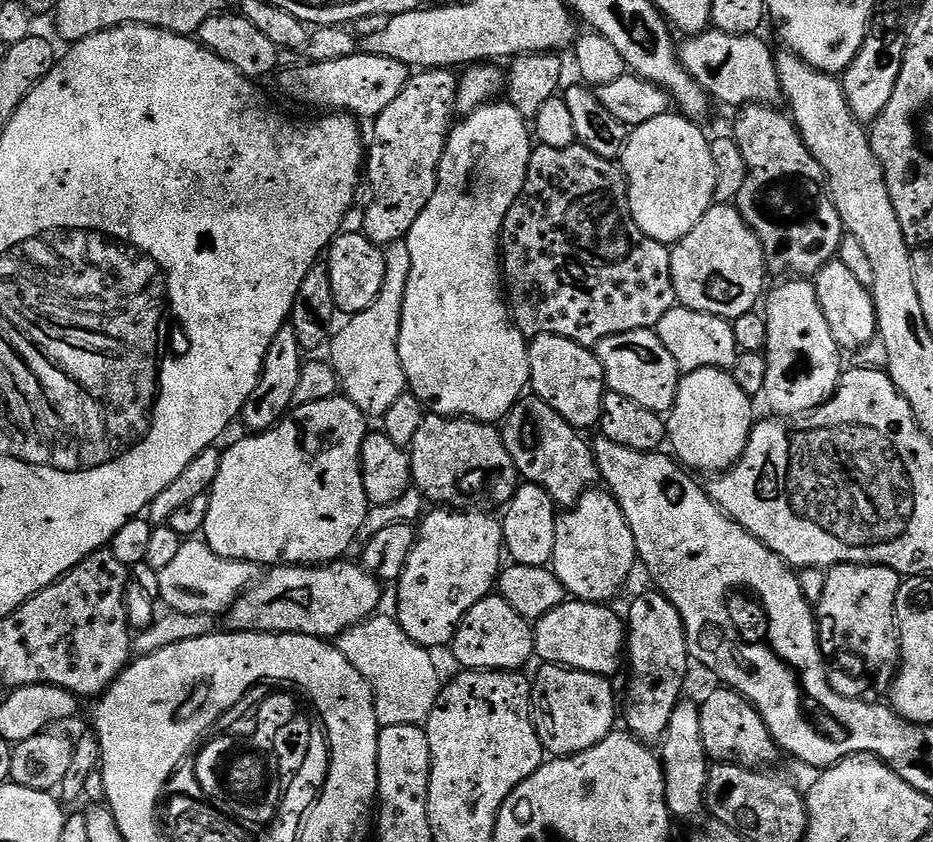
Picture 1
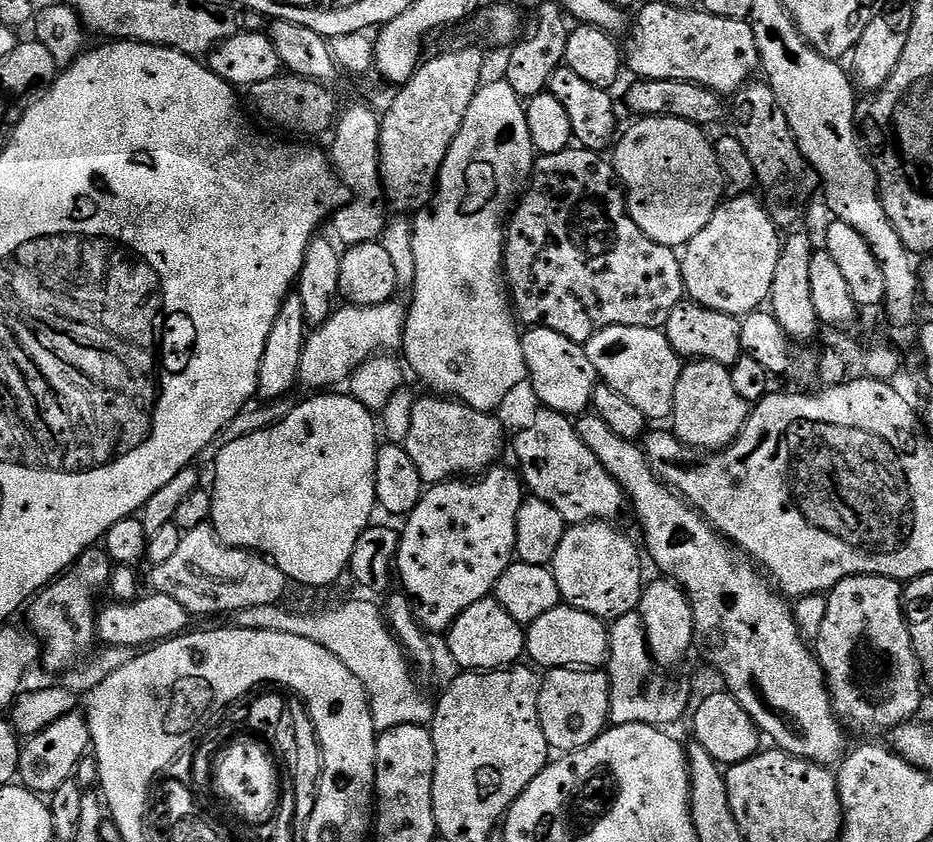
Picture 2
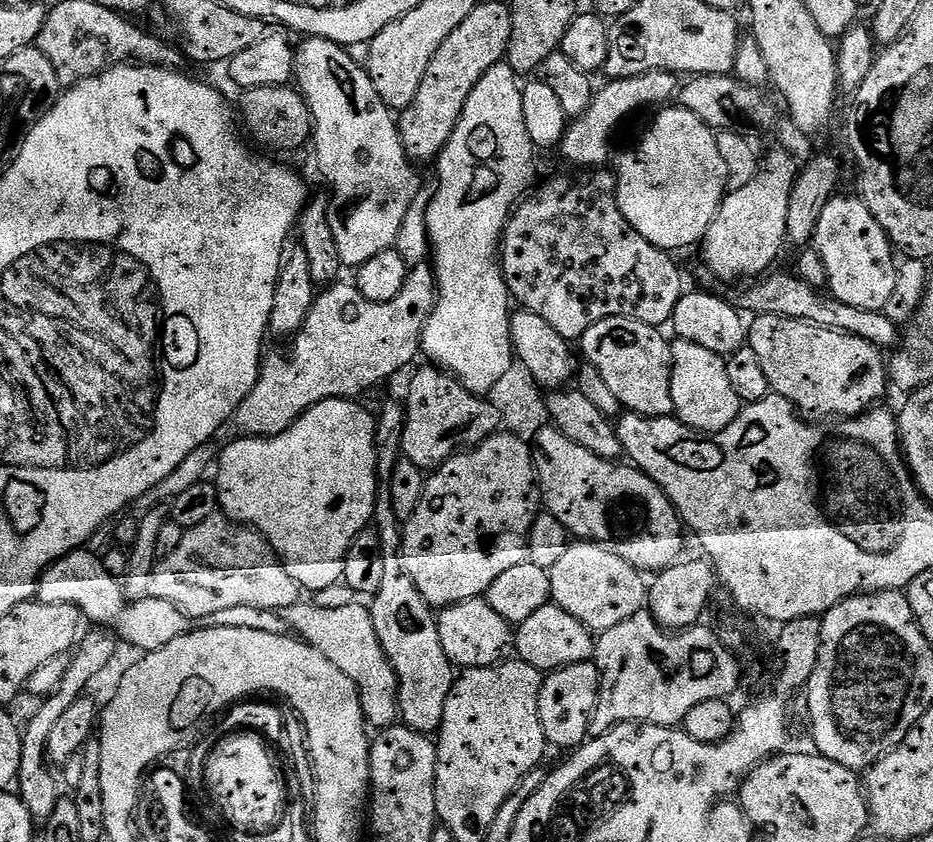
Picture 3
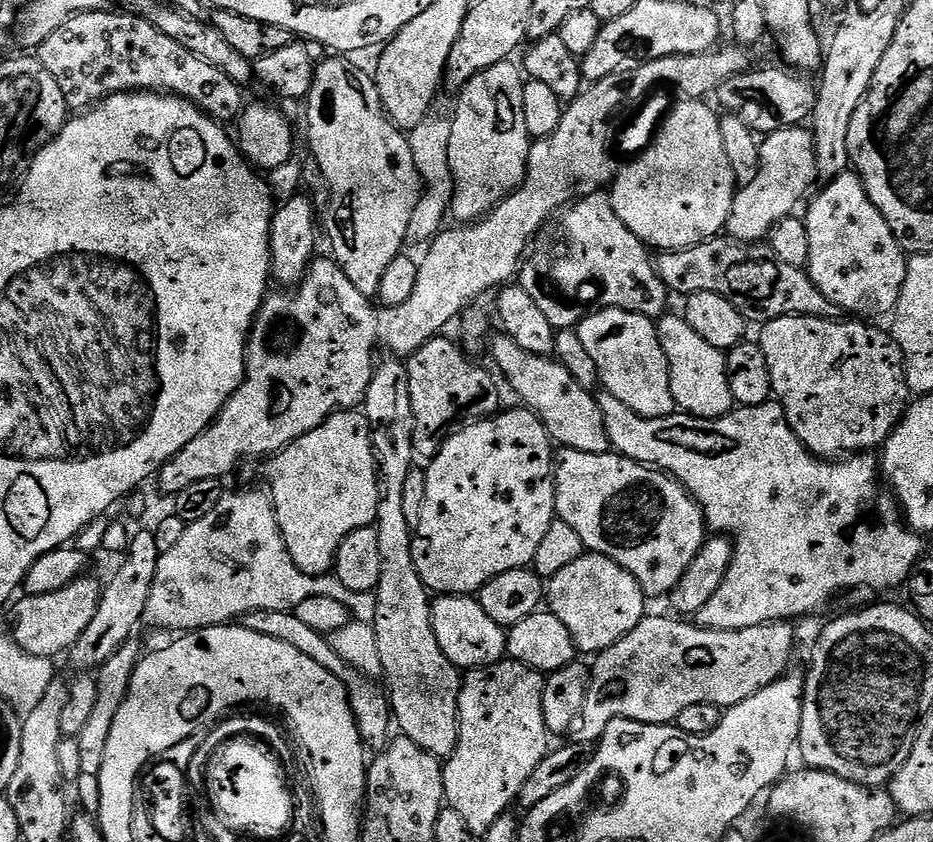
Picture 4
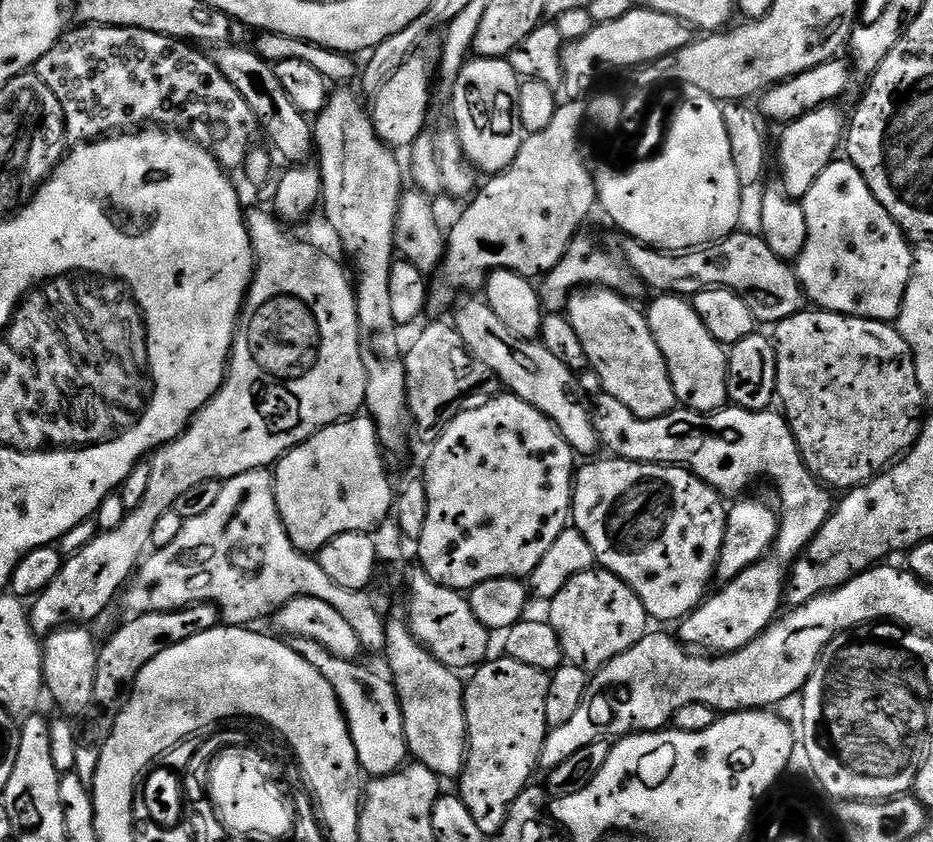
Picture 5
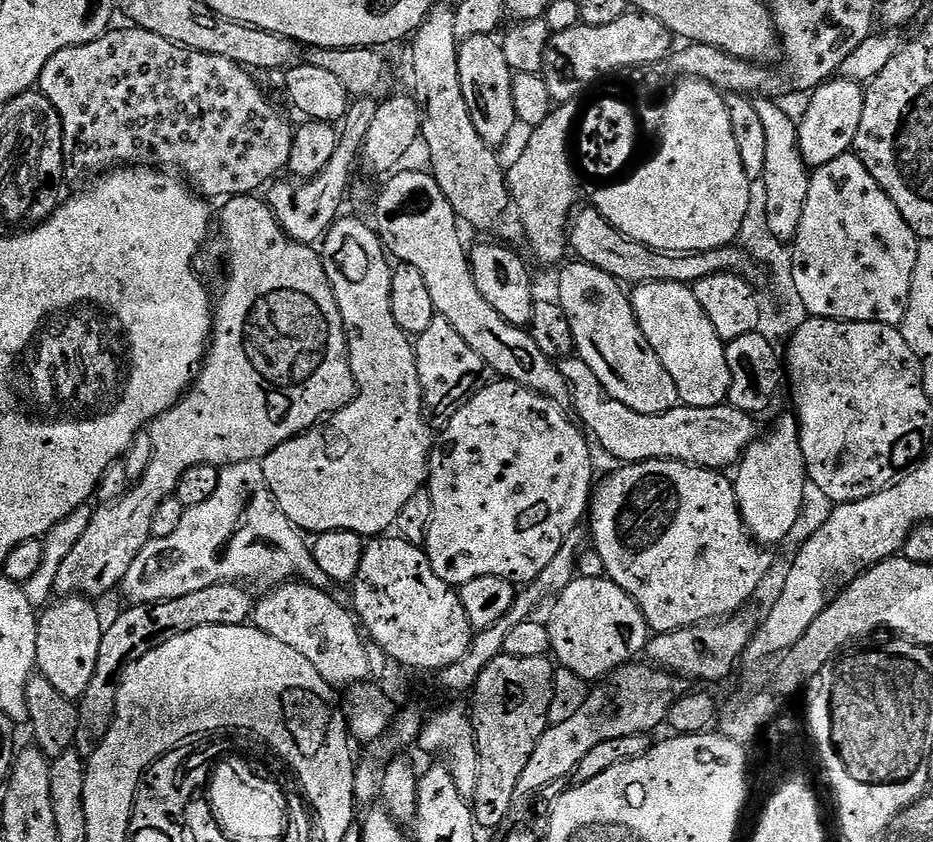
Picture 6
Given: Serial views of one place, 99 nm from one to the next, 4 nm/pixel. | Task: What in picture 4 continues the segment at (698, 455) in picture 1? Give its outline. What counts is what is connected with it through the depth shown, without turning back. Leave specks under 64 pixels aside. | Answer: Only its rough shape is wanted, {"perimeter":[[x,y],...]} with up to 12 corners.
{"perimeter":[[659,317],[681,413],[733,411],[728,362],[684,321]]}

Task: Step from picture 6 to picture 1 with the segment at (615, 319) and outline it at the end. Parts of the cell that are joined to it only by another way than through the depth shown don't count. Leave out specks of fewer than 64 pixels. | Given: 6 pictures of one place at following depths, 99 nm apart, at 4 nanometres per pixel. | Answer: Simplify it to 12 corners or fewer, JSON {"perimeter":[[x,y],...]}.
{"perimeter":[[655,331],[595,345],[607,391],[672,411],[682,373]]}

